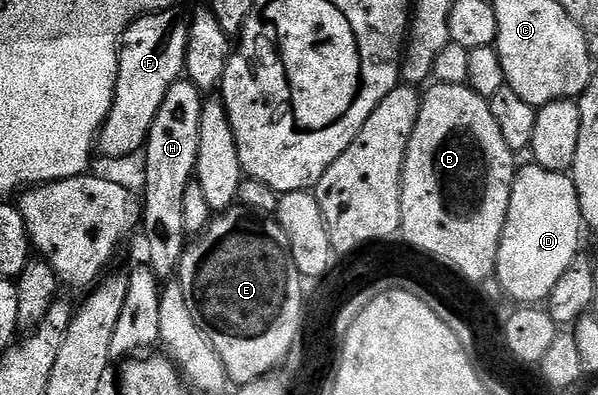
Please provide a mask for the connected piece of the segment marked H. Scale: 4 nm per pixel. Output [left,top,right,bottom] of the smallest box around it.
[141,80,205,280]

